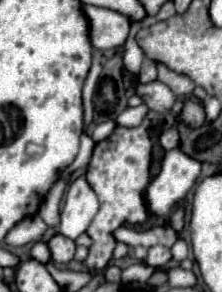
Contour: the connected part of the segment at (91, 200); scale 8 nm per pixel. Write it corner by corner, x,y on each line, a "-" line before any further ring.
82,174
76,180
72,180
66,190
66,202
62,208
62,222
58,226
58,232
76,240
80,234
86,232
96,212
98,196
90,188
86,174

